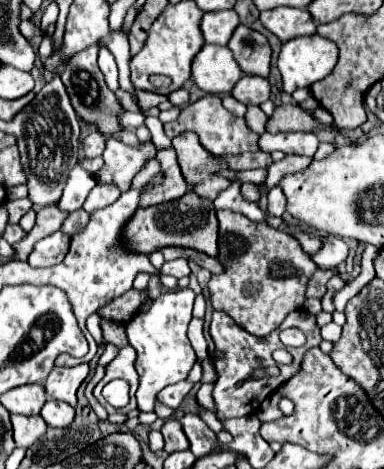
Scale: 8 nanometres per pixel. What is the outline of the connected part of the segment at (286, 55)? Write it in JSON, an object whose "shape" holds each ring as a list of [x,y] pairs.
{"shape":[[[320,35],[296,37],[286,41],[278,55],[282,89],[292,93],[298,87],[310,87],[324,79],[336,65],[336,45]]]}

